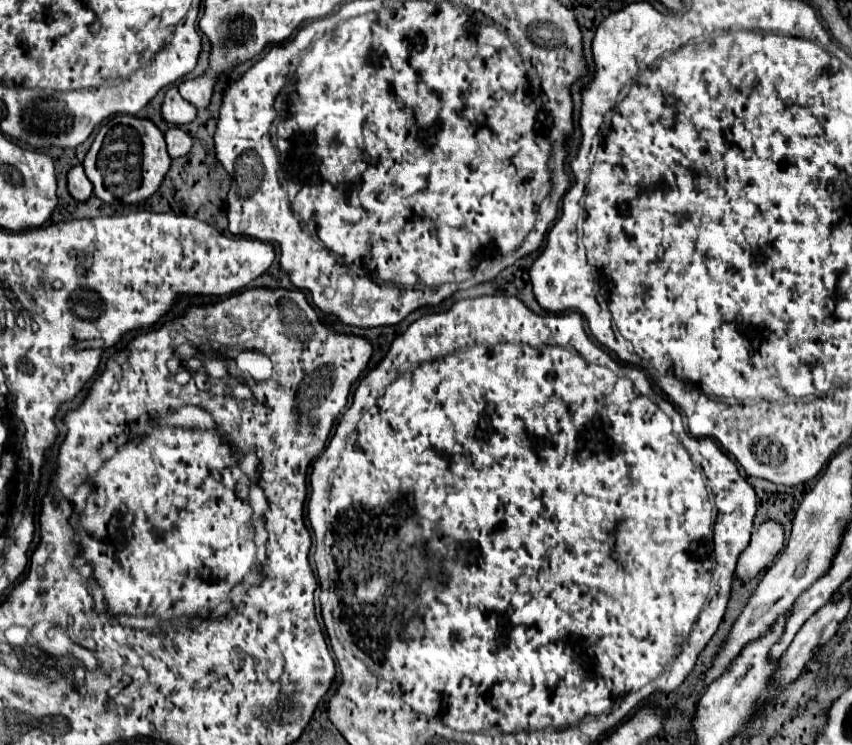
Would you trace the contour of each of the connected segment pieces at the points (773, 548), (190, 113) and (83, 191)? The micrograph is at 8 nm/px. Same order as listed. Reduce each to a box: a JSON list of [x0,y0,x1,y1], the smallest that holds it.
[[735,520,785,582],[161,86,197,126],[67,166,93,202]]

